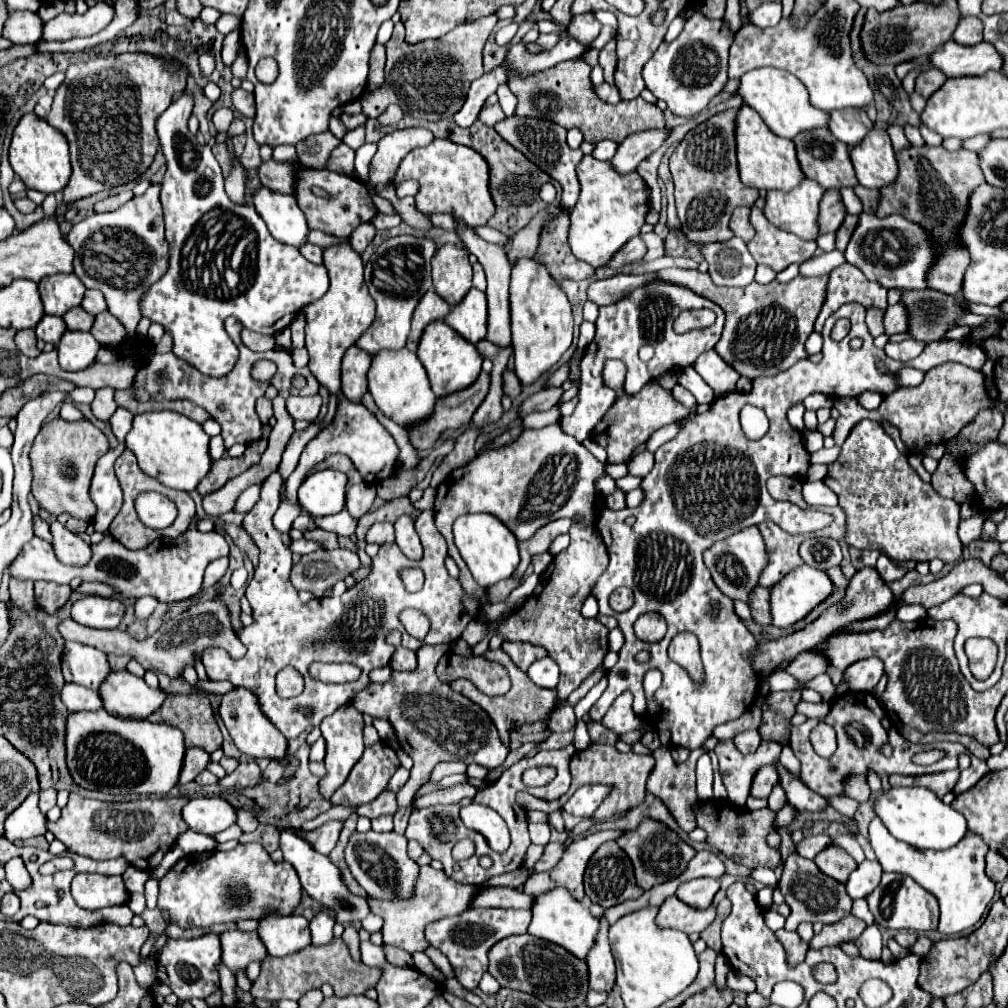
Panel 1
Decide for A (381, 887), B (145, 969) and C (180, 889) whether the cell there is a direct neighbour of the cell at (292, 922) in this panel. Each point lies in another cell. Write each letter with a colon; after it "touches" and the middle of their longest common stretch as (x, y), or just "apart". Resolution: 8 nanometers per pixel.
A: apart
B: apart
C: touches (276, 912)

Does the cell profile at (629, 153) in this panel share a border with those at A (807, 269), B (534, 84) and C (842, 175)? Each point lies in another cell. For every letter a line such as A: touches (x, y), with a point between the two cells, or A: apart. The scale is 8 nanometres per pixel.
A: apart
B: touches (640, 131)
C: apart

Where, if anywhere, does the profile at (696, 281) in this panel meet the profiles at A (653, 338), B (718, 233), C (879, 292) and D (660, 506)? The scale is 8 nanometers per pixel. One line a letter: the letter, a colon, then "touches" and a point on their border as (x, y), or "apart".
A: touches (703, 297)
B: apart
C: touches (823, 303)
D: touches (780, 371)

